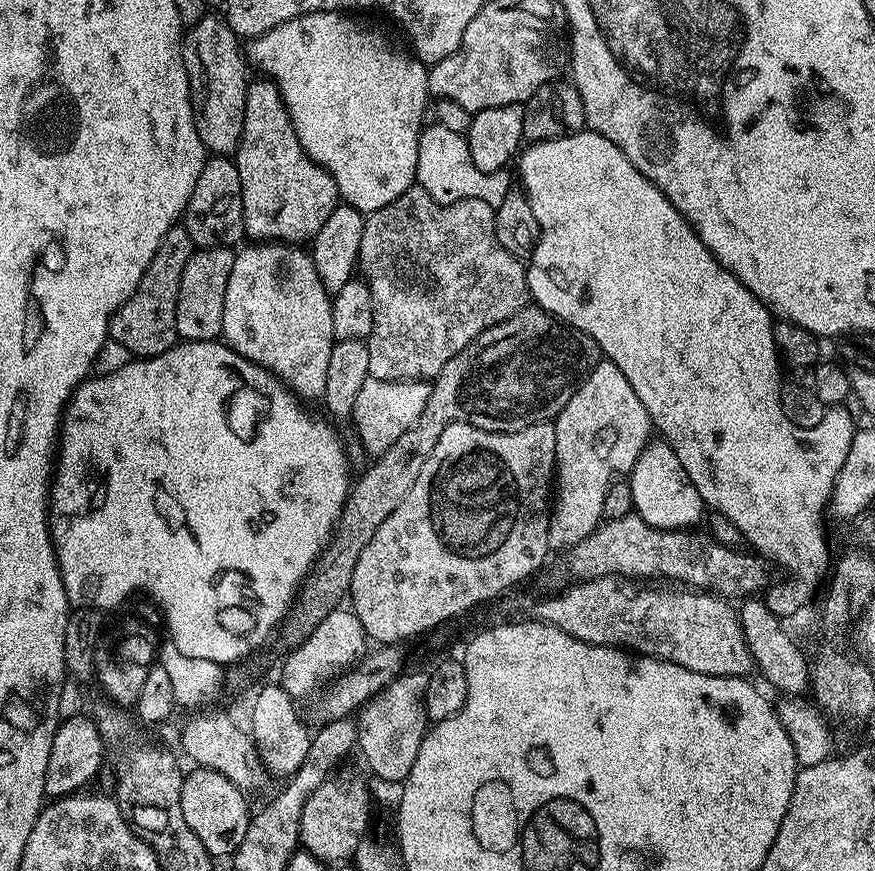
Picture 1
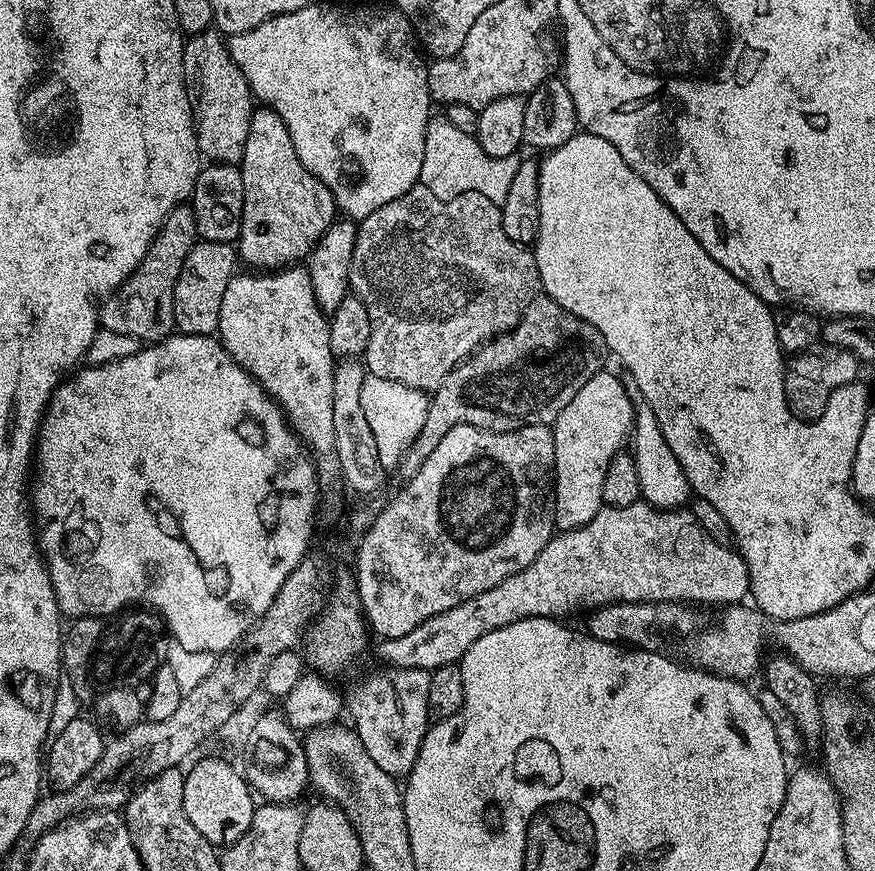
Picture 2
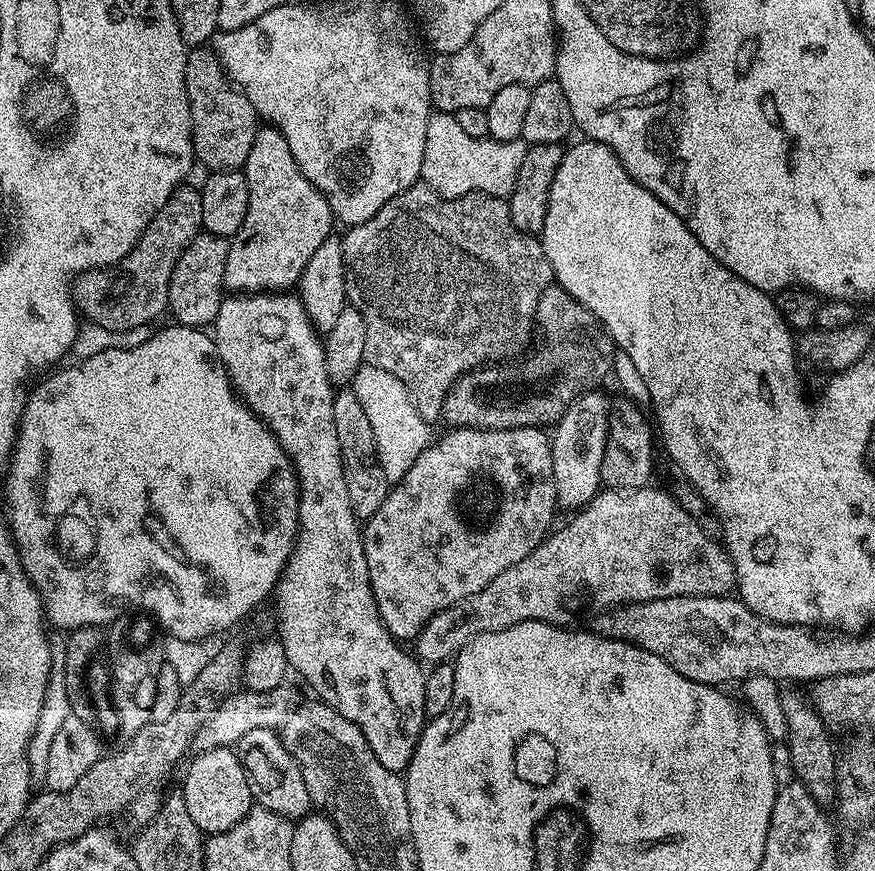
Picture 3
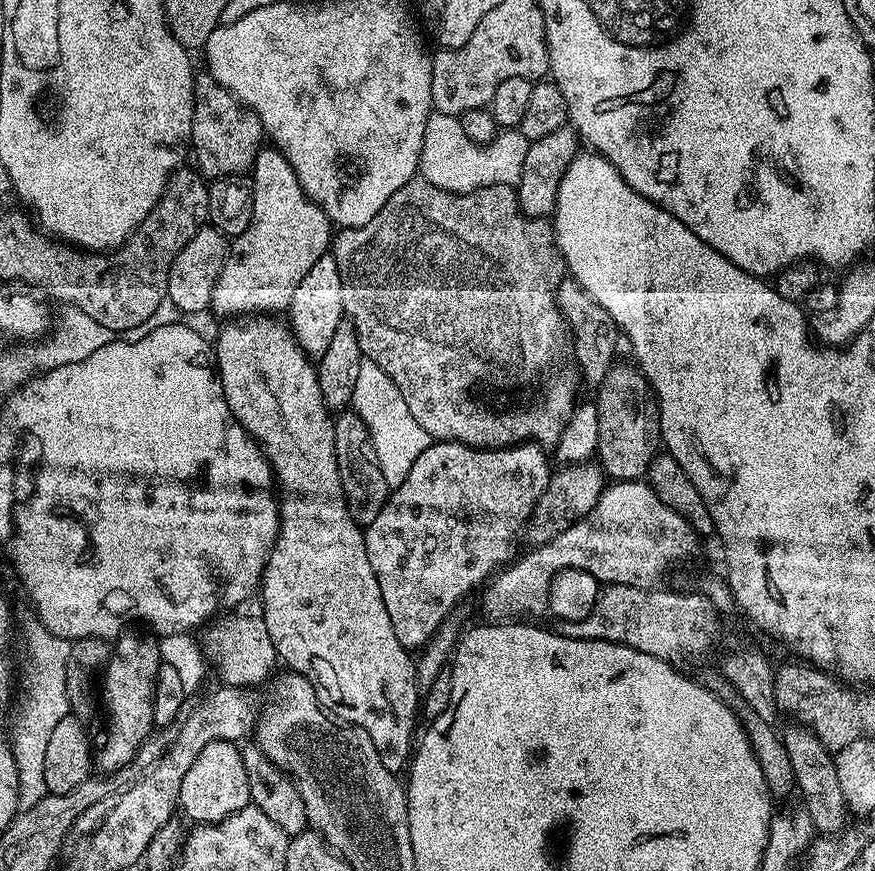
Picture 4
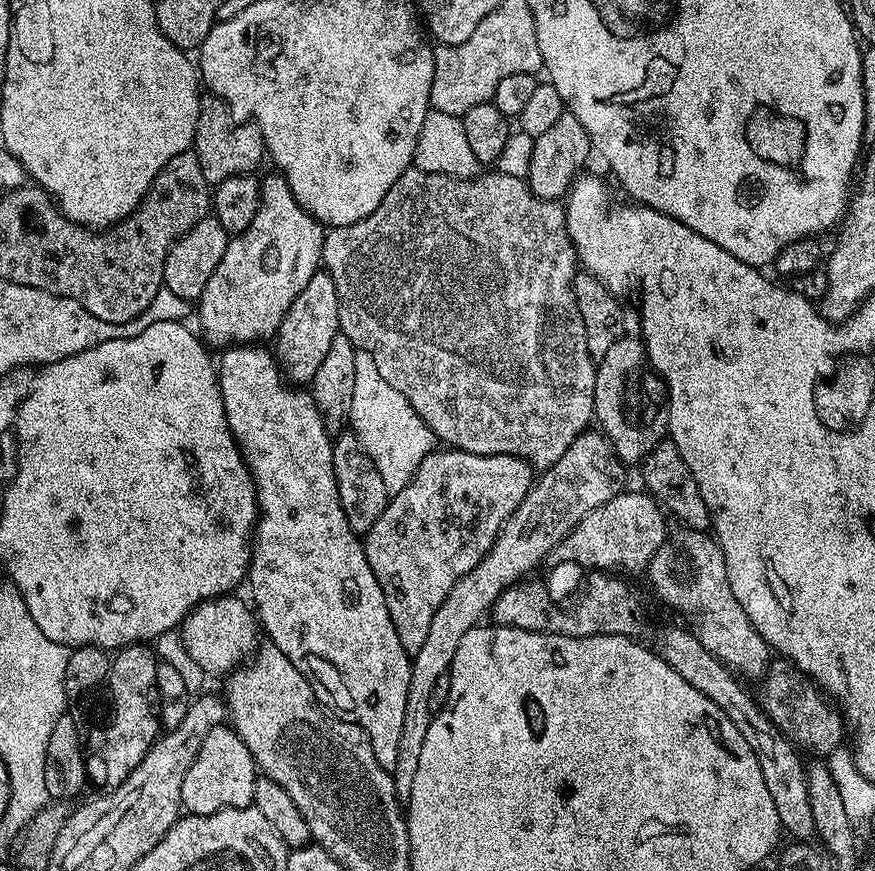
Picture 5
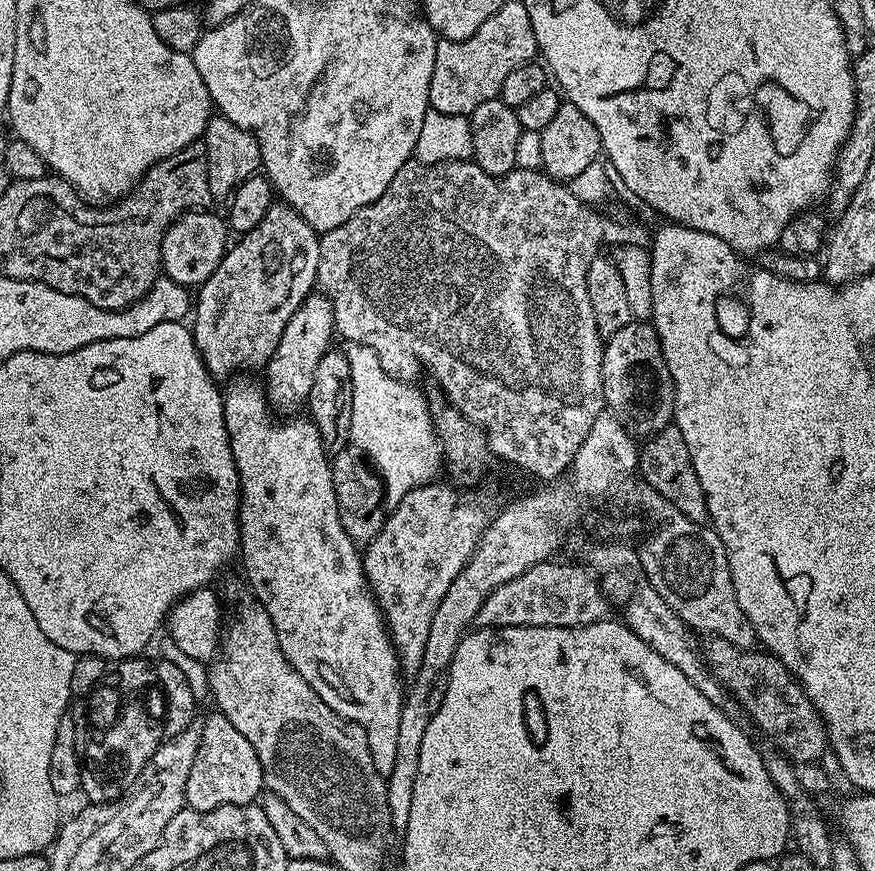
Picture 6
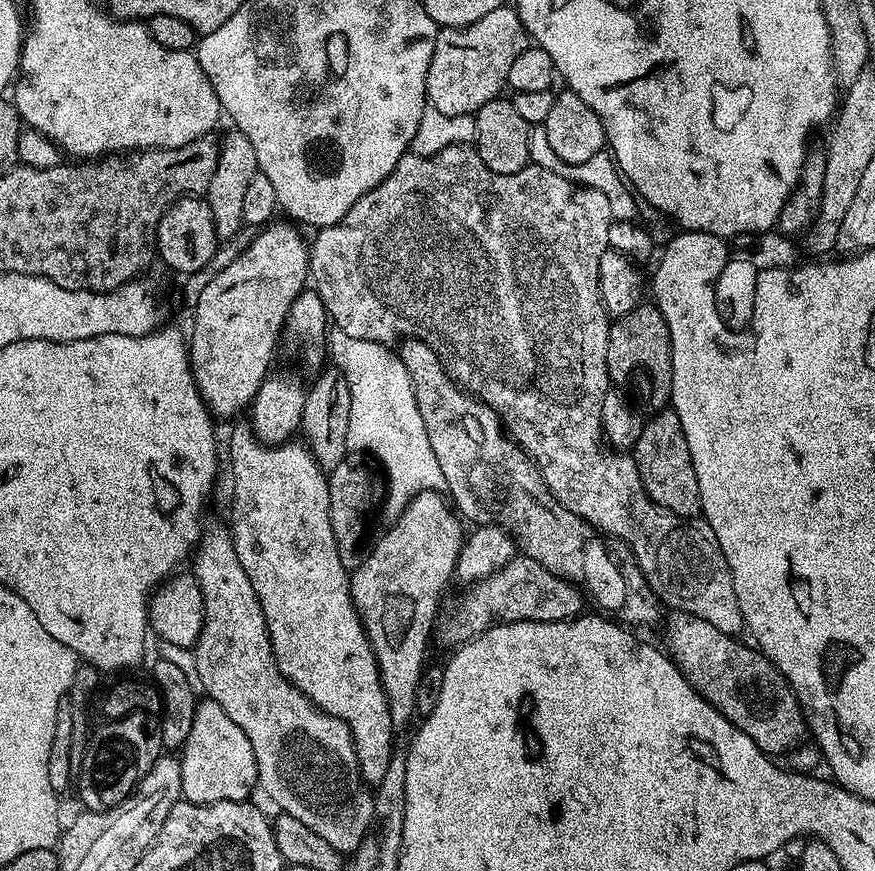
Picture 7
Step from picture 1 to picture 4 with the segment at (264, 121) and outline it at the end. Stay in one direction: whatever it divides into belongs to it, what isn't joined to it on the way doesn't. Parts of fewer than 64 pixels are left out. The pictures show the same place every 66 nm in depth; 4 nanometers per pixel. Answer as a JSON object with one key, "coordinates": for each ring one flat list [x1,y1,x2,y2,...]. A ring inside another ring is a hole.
{"coordinates":[[264,146,250,169,254,210,250,226,229,243,222,274,214,282,211,311,223,318,284,314,302,278,329,251,334,225,302,190,290,162,274,147]]}

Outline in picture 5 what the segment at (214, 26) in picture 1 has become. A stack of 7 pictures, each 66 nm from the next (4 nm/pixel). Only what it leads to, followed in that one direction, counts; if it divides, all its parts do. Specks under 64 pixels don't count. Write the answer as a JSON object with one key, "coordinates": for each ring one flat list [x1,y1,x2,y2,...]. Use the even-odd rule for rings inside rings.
{"coordinates":[[204,94,200,97,194,151,202,166,202,174,210,186,220,184,231,176,255,173,260,159,265,159,266,156,264,139,258,126,251,122,234,119,226,102,211,94]]}

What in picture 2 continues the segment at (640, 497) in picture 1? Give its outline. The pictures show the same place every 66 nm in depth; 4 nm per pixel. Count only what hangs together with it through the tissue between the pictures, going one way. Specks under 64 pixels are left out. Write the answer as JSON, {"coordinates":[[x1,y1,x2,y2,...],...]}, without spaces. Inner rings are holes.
{"coordinates":[[621,371,619,378,624,383,624,389,636,415,634,435,631,437,630,444,631,447,636,447,634,459,638,470,638,486,642,500,657,509,683,509,693,495,686,474,678,458,674,458,674,450,670,450,666,442,666,434,662,434,662,426,658,426,658,418,654,418,654,410,650,410,650,402,642,398,642,390,638,390,638,382,634,382,634,374]]}

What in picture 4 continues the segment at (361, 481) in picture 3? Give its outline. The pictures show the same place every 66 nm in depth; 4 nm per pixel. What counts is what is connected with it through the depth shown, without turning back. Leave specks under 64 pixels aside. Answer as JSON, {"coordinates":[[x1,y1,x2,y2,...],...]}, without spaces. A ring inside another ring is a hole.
{"coordinates":[[344,410,334,420,334,454,338,462,339,478,343,484,344,497,347,500,348,513,361,526,367,526,378,516,385,505,390,489,382,470,376,464,370,449,366,424,355,410]]}

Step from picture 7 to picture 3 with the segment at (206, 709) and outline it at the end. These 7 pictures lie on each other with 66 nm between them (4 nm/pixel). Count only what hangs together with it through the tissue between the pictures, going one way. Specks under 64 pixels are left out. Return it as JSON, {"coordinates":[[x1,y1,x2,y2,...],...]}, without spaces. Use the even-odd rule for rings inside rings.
{"coordinates":[[215,748,197,752,187,764,188,773,184,776,182,791,186,798,186,810,190,810,190,818,194,818,194,826,198,826,204,834,225,832,230,830,230,826,238,826,238,822,242,822,242,818,246,818,253,808,254,801,250,786,246,786,242,762,235,751,232,748]]}

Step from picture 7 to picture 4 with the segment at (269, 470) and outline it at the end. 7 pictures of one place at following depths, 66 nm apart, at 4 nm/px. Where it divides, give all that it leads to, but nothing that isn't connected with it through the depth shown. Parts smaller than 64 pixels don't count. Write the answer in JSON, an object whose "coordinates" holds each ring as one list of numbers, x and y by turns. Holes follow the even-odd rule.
{"coordinates":[[253,314,241,316,229,319,225,324,228,325,221,330,220,337,214,340,214,363,222,382,222,390,226,394,226,406,230,406,236,421,260,445,264,456,272,465,272,474,279,488,280,533,264,567,264,574,260,578,258,589,258,600,260,596,260,604,264,607,262,617,266,622,270,638,273,640,277,657,283,663,285,660,291,671,299,672,300,675,310,681,314,686,317,698,320,699,320,705,335,716,337,720,346,724,357,724,362,730,366,730,366,734,370,734,370,742,374,742,374,750,378,750,378,758,382,758,382,766,386,766,386,770,397,774,403,773,414,750,414,737,417,735,416,716,418,720,422,689,416,684,416,666,413,653,404,648,402,642,398,642,398,634,394,634,394,626,390,626,390,614,386,614,386,602,382,602,382,590,378,590,378,578,374,578,374,570,370,566,370,558,366,554,361,525,357,524,351,514,348,513,343,484,339,478,338,462,334,454,334,438,336,437,334,434,334,416,322,398,322,386,318,386,316,364,304,353,302,346,296,340,296,335,292,333,291,327,283,319,277,318,275,315]]}

